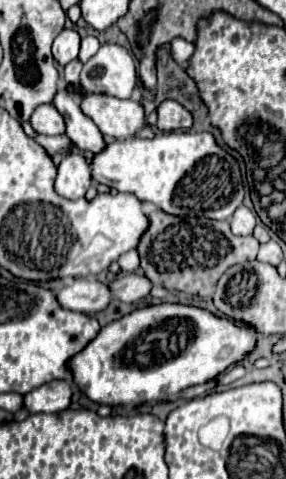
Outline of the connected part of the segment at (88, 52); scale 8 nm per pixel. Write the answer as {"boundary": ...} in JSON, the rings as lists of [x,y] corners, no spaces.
{"boundary":[[[86,36],[86,38],[82,38],[82,48],[80,48],[78,58],[80,58],[82,62],[86,62],[88,58],[92,58],[92,56],[98,52],[98,48],[100,48],[98,40],[96,40],[94,36]]]}

